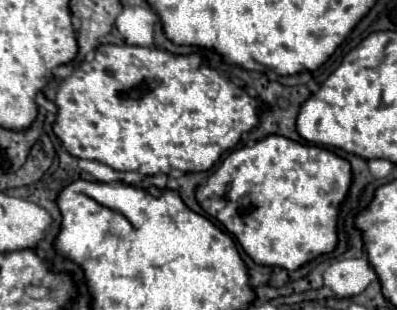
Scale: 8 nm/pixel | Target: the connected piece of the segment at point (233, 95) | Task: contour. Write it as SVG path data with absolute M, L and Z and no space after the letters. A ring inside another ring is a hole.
M105 43L99 45L95 49L95 57L91 61L83 61L81 67L77 67L67 79L59 81L57 87L57 95L55 95L55 105L57 105L57 115L53 121L53 133L61 139L63 147L79 159L95 159L99 163L105 163L117 171L137 171L141 175L155 175L155 173L171 173L171 171L207 171L213 167L213 163L217 161L217 157L221 157L225 151L233 149L237 145L237 141L241 139L241 135L245 131L251 131L253 127L257 127L259 123L259 111L263 109L263 105L249 97L245 89L239 89L237 85L233 85L227 77L221 77L215 69L209 69L203 61L201 55L193 53L193 55L171 55L163 49L157 47L137 47L137 45L115 45L115 43Z

